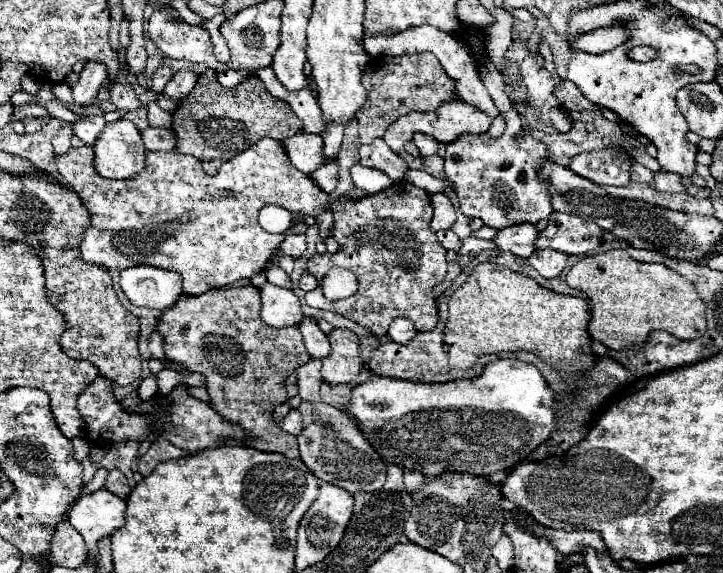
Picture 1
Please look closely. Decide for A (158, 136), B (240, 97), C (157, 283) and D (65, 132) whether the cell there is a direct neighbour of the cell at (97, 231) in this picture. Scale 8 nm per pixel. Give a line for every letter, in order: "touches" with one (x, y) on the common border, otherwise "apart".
A: touches (160, 150)
B: touches (224, 161)
C: touches (159, 267)
D: touches (64, 153)

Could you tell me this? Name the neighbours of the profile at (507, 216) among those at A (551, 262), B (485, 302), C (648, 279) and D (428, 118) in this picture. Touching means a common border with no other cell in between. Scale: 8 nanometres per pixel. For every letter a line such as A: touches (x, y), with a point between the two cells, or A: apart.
A: apart
B: apart
C: apart
D: touches (467, 133)

